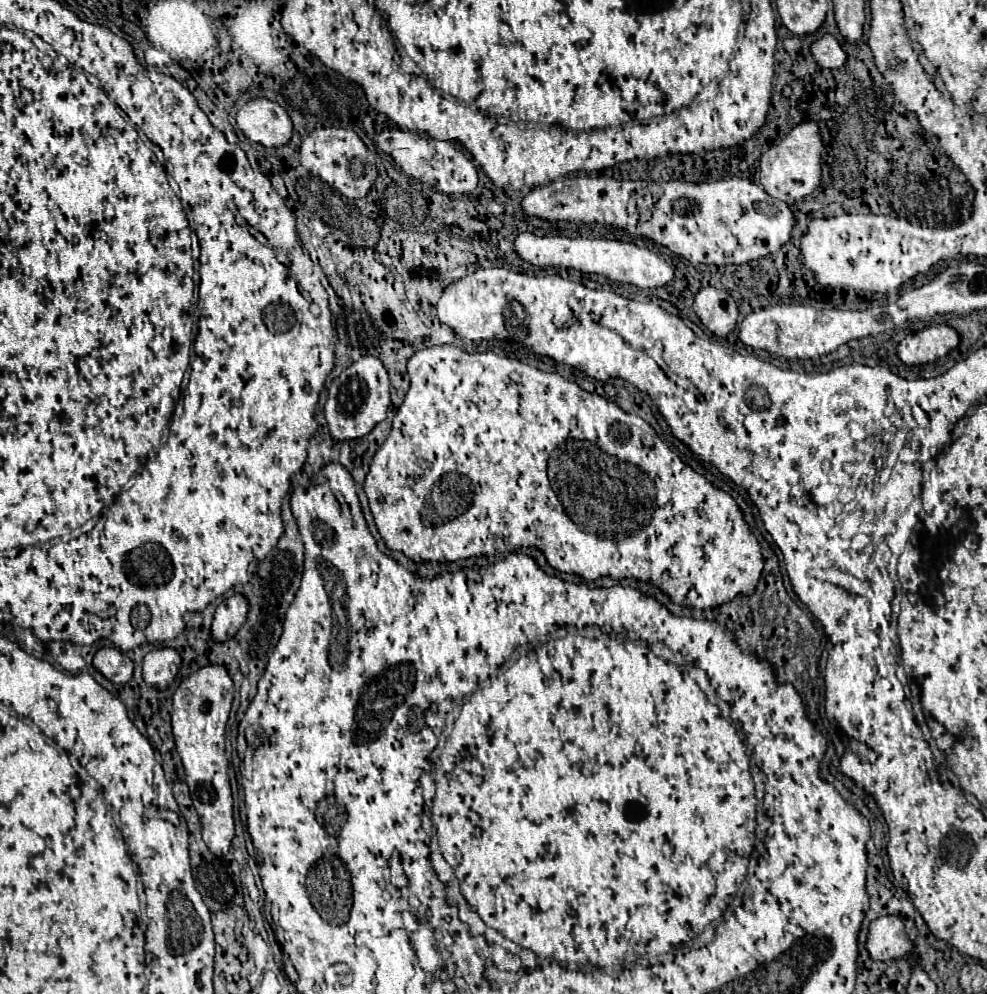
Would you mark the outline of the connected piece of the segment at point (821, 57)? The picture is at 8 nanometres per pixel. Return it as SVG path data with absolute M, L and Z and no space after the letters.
M824 34L822 38L818 38L818 40L810 46L810 52L812 52L812 58L814 58L820 66L830 68L830 70L840 68L840 66L846 62L846 52L842 50L840 42L838 42L832 34Z

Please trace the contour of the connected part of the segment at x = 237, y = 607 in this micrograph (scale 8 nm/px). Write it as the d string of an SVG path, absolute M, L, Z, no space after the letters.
M234 594L226 598L214 612L214 622L212 622L212 636L214 640L228 640L232 638L238 628L246 622L248 614L248 600L244 594Z

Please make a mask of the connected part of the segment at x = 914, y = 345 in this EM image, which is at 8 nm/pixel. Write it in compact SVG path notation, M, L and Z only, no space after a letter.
M928 326L916 334L908 334L898 344L898 358L906 366L918 366L926 362L934 362L942 356L946 356L950 350L954 350L960 342L958 332L948 326Z

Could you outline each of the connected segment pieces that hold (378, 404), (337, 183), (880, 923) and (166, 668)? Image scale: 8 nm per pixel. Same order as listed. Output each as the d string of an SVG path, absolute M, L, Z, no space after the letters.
M362 356L354 364L342 370L338 376L338 394L328 396L324 404L324 416L334 440L356 440L368 434L378 422L386 420L390 406L390 378L384 364L376 356Z
M320 128L310 132L300 146L300 162L313 176L320 176L346 198L362 198L378 178L374 154L364 146L360 136L350 128Z
M895 915L879 917L870 924L866 950L872 960L896 960L914 948L909 940L904 922Z
M158 648L144 656L144 680L158 690L164 690L174 676L178 674L182 664L180 654L174 648Z

